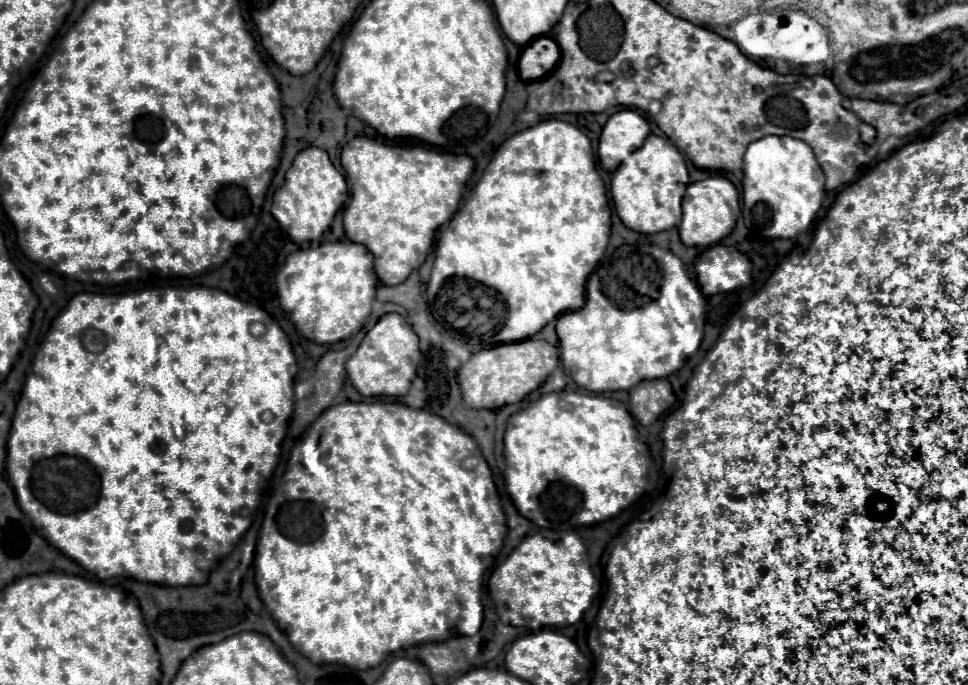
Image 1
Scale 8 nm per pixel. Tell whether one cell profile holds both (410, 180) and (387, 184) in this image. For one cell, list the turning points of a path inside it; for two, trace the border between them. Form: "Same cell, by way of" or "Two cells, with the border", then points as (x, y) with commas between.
Same cell, by way of (399, 182)

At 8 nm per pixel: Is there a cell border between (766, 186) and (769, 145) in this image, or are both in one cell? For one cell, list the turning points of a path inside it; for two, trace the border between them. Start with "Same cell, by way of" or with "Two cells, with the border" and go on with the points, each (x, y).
Same cell, by way of (767, 166)

